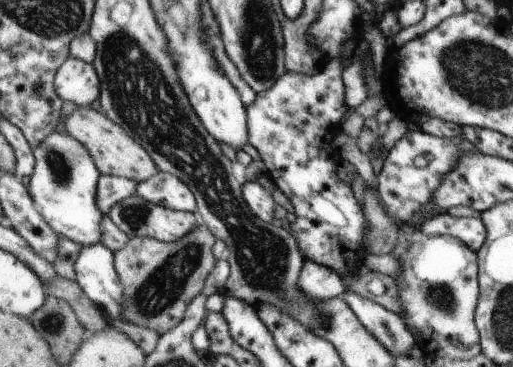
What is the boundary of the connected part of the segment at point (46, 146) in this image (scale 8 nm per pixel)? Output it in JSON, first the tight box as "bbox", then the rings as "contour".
{"bbox":[27,130,106,246],"contour":[[[59,130],[44,139],[44,142],[33,150],[33,155],[35,167],[27,191],[40,216],[58,237],[66,237],[80,246],[103,244],[101,226],[106,214],[97,205],[97,186],[101,174],[91,159],[91,154],[76,139]]]}

